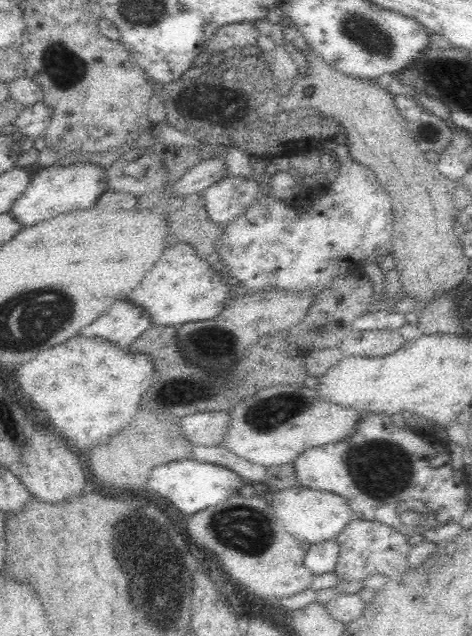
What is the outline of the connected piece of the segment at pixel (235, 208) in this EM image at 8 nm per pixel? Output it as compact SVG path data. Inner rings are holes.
M228 177L203 189L200 194L212 223L220 226L240 215L264 190L260 184L251 179Z

